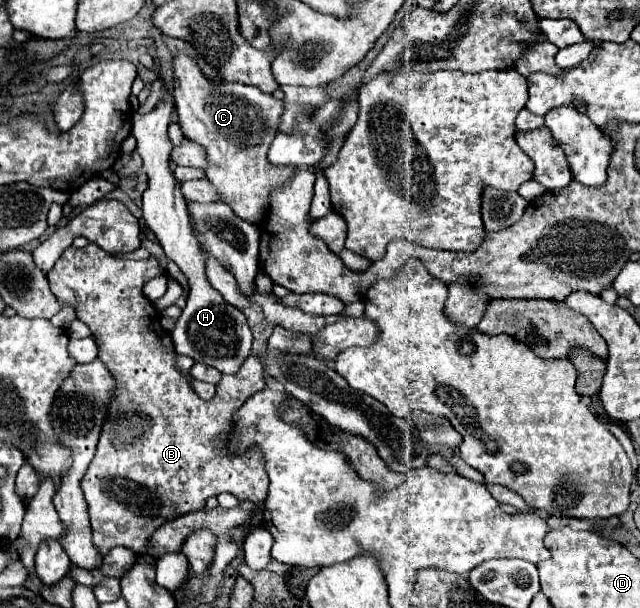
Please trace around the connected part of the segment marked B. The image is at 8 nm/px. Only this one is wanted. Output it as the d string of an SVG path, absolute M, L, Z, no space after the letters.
M89 243L85 249L69 247L47 273L51 291L59 301L73 307L77 319L89 327L99 347L99 359L115 379L115 397L111 407L107 407L107 421L101 429L97 453L81 481L81 489L89 505L93 545L101 555L107 555L113 547L127 547L137 555L145 555L147 541L159 525L203 509L205 501L213 495L231 493L239 501L251 503L261 503L267 497L269 477L265 473L261 451L251 449L243 453L243 457L221 457L215 445L215 437L231 427L233 413L253 393L265 389L263 365L259 363L259 357L249 355L237 375L225 375L225 379L219 381L215 399L199 399L191 387L191 379L175 367L177 353L171 337L159 323L159 311L151 307L151 301L143 295L143 285L159 275L161 267L155 257L149 257L147 261L115 259L95 243Z

